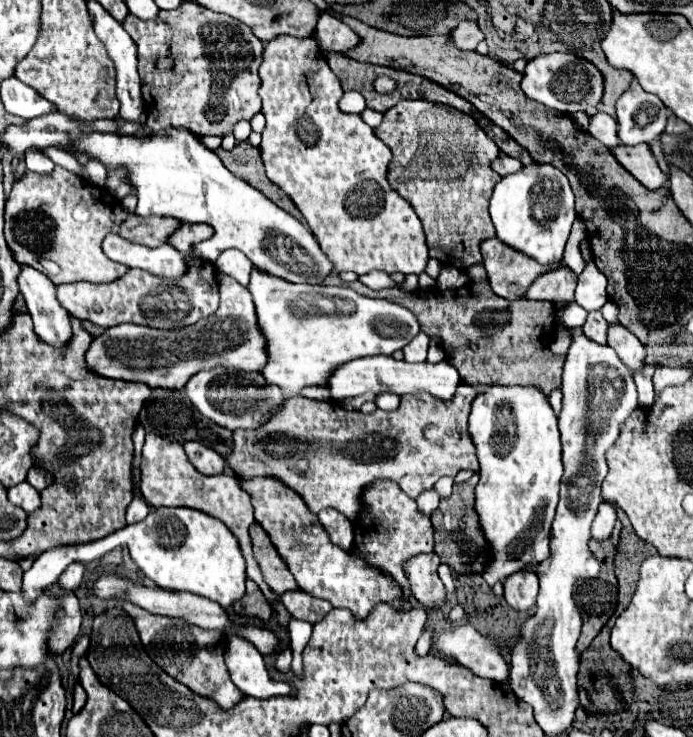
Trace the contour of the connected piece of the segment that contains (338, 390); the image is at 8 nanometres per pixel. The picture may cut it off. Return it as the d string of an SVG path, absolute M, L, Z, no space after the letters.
M376 355L376 357L362 357L362 359L354 359L344 363L342 367L338 367L332 377L330 377L330 395L336 401L344 401L356 395L364 395L364 393L396 393L396 395L404 395L404 393L418 393L418 391L426 391L432 393L434 397L446 401L454 395L454 391L458 389L458 385L462 383L462 379L458 377L458 371L446 363L408 363L408 361L396 361L390 355Z

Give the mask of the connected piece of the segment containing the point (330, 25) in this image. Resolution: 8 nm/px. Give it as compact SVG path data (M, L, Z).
M322 13L316 25L316 41L326 53L344 53L352 47L358 47L362 39L338 17Z

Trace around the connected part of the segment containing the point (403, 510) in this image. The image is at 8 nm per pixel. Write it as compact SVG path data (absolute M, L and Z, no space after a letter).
M374 481L364 491L362 499L366 501L366 515L354 521L356 551L368 565L388 571L404 587L406 597L410 597L410 585L402 573L402 561L434 549L434 529L430 517L424 517L418 511L416 501L410 499L394 481Z

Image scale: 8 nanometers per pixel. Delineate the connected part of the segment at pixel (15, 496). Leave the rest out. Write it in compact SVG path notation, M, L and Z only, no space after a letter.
M20 483L8 489L8 499L12 505L22 507L26 513L32 513L40 507L40 493L30 483Z

